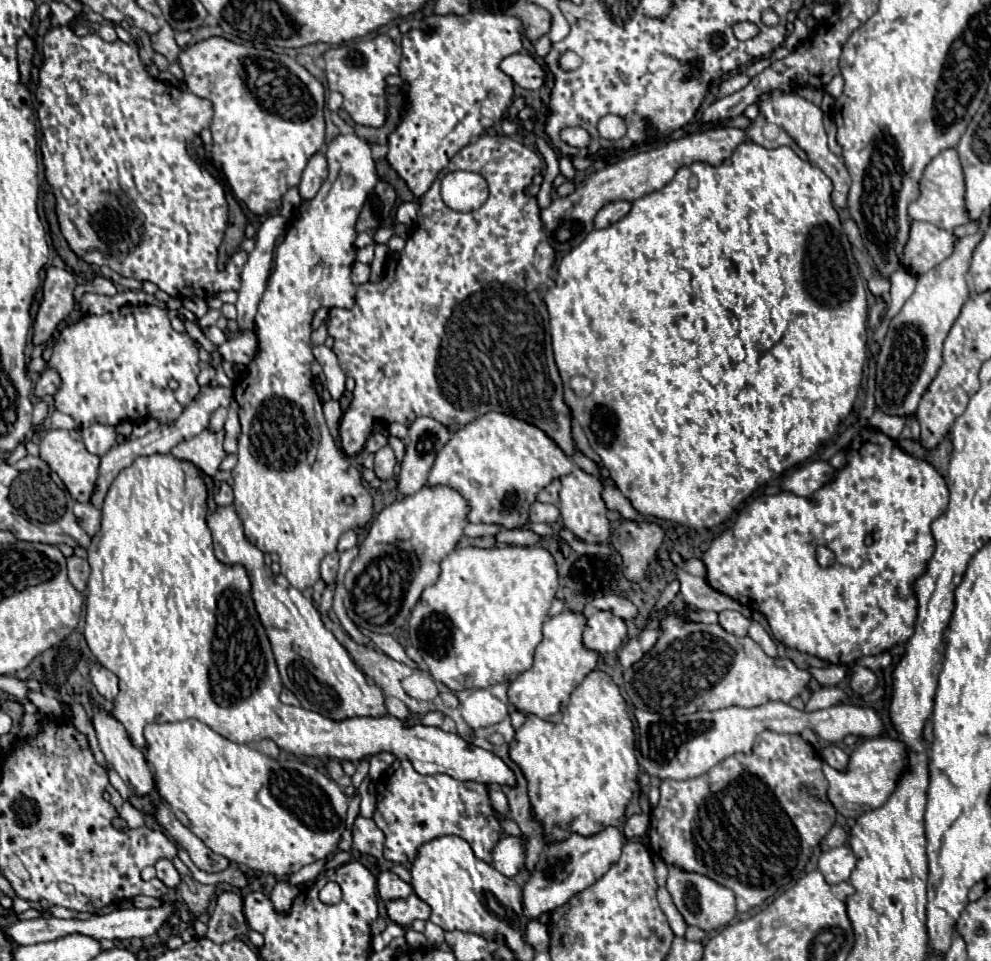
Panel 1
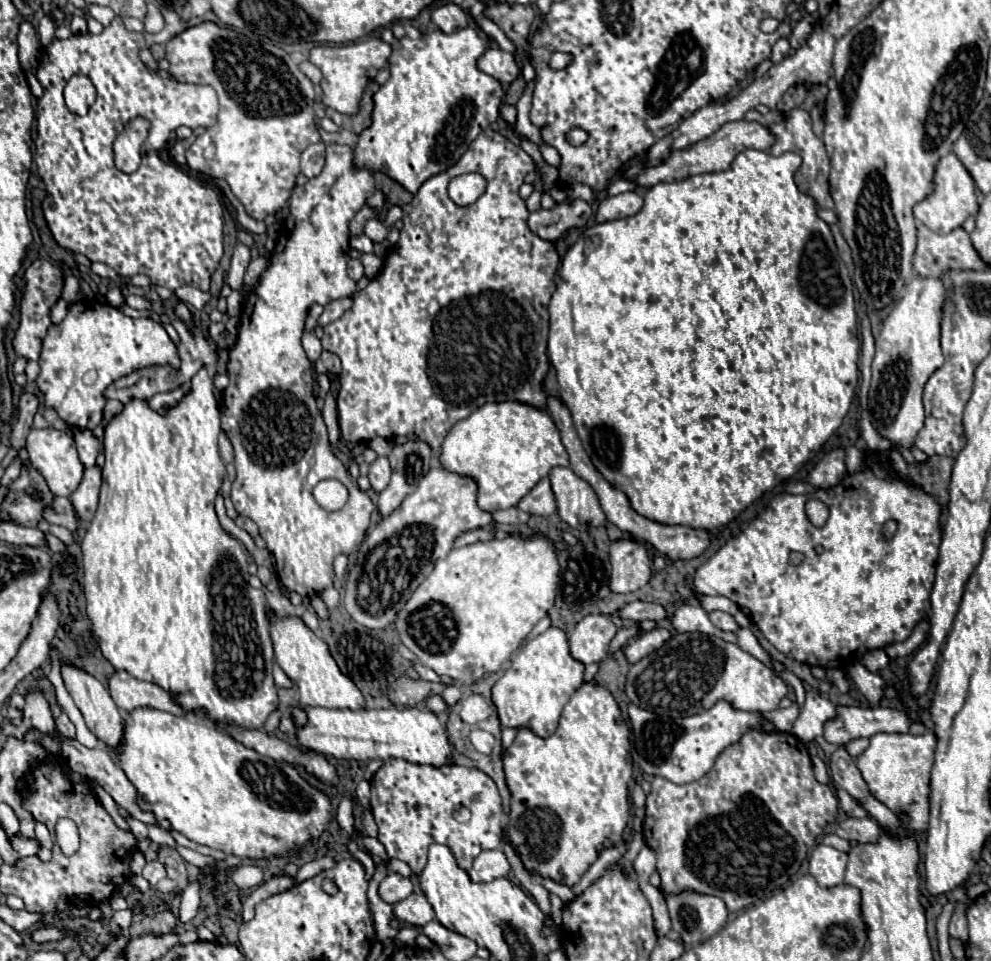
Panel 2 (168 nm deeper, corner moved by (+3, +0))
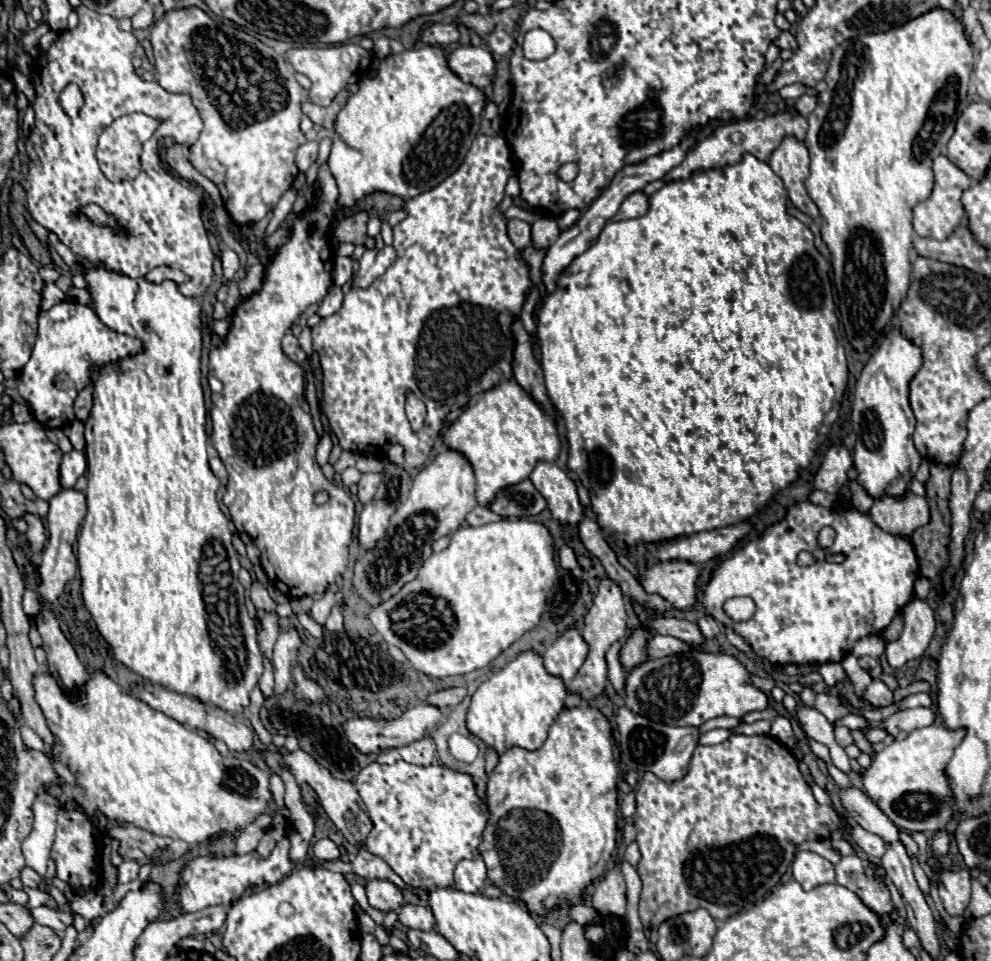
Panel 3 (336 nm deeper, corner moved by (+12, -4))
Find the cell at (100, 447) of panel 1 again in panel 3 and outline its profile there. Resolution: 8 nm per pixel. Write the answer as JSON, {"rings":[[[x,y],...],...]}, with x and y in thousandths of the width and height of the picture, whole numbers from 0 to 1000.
{"rings":[[[73,467],[71,471],[67,471],[63,476],[63,482],[61,482],[61,501],[63,501],[63,509],[69,509],[69,507],[75,507],[77,505],[77,498],[81,494],[87,492],[87,476],[83,469],[77,469]]]}

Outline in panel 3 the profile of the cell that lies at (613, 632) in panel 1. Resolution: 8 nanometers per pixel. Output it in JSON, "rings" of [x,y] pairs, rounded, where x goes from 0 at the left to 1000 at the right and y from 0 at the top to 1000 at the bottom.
{"rings":[[[581,652],[565,661],[563,667],[553,677],[547,680],[549,694],[553,696],[553,700],[567,704],[569,711],[575,711],[581,704],[591,684],[593,684],[593,669],[589,669],[589,663]]]}

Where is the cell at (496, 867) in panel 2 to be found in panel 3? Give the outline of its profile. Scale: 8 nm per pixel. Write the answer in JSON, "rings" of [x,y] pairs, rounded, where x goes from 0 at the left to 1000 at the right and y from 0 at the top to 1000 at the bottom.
{"rings":[[[466,894],[458,906],[460,925],[470,929],[480,929],[490,917],[490,900],[486,894]]]}

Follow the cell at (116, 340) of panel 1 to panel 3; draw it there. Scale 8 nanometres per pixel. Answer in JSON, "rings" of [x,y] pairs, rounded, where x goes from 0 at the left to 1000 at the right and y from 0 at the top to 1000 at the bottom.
{"rings":[[[63,313],[52,322],[40,326],[36,359],[16,401],[24,417],[30,421],[36,438],[50,446],[63,444],[65,440],[77,436],[73,419],[77,411],[93,399],[95,386],[129,369],[139,369],[141,365],[145,365],[141,353],[109,344],[109,340],[105,340],[105,336],[97,332],[97,326],[87,317]]]}

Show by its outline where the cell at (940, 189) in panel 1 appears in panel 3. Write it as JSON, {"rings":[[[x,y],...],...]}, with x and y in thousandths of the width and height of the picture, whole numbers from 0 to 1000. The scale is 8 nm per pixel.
{"rings":[[[953,161],[942,165],[942,186],[945,190],[942,190],[940,203],[922,215],[920,234],[928,247],[940,247],[940,249],[953,251],[965,238],[969,228],[973,226],[973,215],[969,211],[969,205],[981,193],[981,186],[971,176],[967,176],[961,168],[957,168],[957,163]]]}

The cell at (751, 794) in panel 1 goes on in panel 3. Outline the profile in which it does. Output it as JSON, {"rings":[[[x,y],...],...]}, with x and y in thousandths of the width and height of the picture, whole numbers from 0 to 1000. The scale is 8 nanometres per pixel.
{"rings":[[[739,765],[727,775],[704,775],[696,802],[688,813],[670,815],[660,804],[652,804],[642,819],[640,861],[648,888],[642,902],[648,915],[646,956],[650,965],[662,965],[680,952],[708,944],[720,956],[731,958],[769,938],[779,927],[799,898],[807,877],[836,873],[846,858],[844,844],[821,831],[805,800],[805,790],[783,767]]]}

